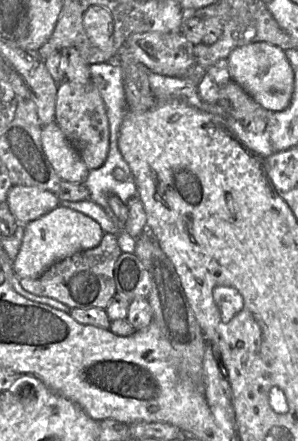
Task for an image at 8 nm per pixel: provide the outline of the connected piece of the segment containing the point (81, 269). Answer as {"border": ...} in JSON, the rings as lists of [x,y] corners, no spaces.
{"border":[[[105,233],[98,246],[54,263],[38,278],[19,278],[19,282],[29,293],[53,298],[70,309],[106,309],[117,293],[114,268],[121,254],[117,236]]]}

